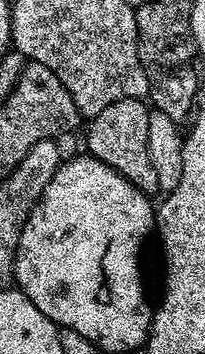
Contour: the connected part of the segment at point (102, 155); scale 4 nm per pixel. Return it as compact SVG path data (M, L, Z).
M125 98L116 100L116 104L108 104L108 108L89 119L85 127L85 149L90 157L98 158L116 172L123 174L137 190L147 196L159 193L156 168L152 168L152 156L148 156L148 120L151 113L151 107L143 99Z

